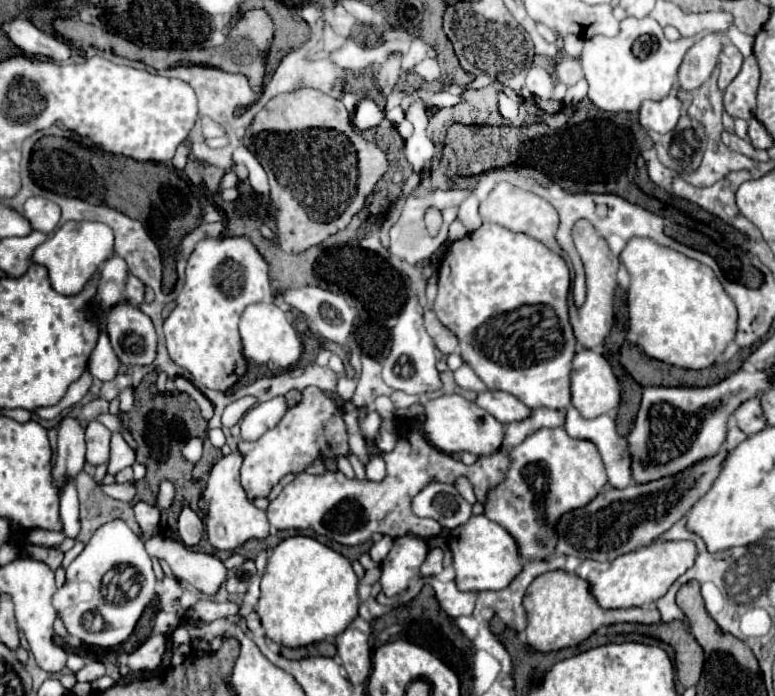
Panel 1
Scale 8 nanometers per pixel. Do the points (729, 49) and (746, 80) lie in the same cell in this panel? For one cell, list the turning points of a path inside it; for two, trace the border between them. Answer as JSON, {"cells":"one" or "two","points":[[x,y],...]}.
{"cells":"two","points":[[724,92],[724,90],[733,82],[733,79],[735,79],[735,77],[737,77],[737,75],[741,72],[741,67],[743,66],[744,58]]}

